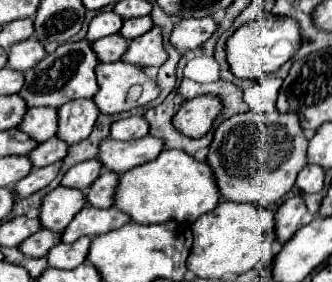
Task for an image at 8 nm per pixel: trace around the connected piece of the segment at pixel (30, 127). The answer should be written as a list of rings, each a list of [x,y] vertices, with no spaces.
[[[28,108],[16,128],[38,144],[46,142],[56,134],[56,108]]]

